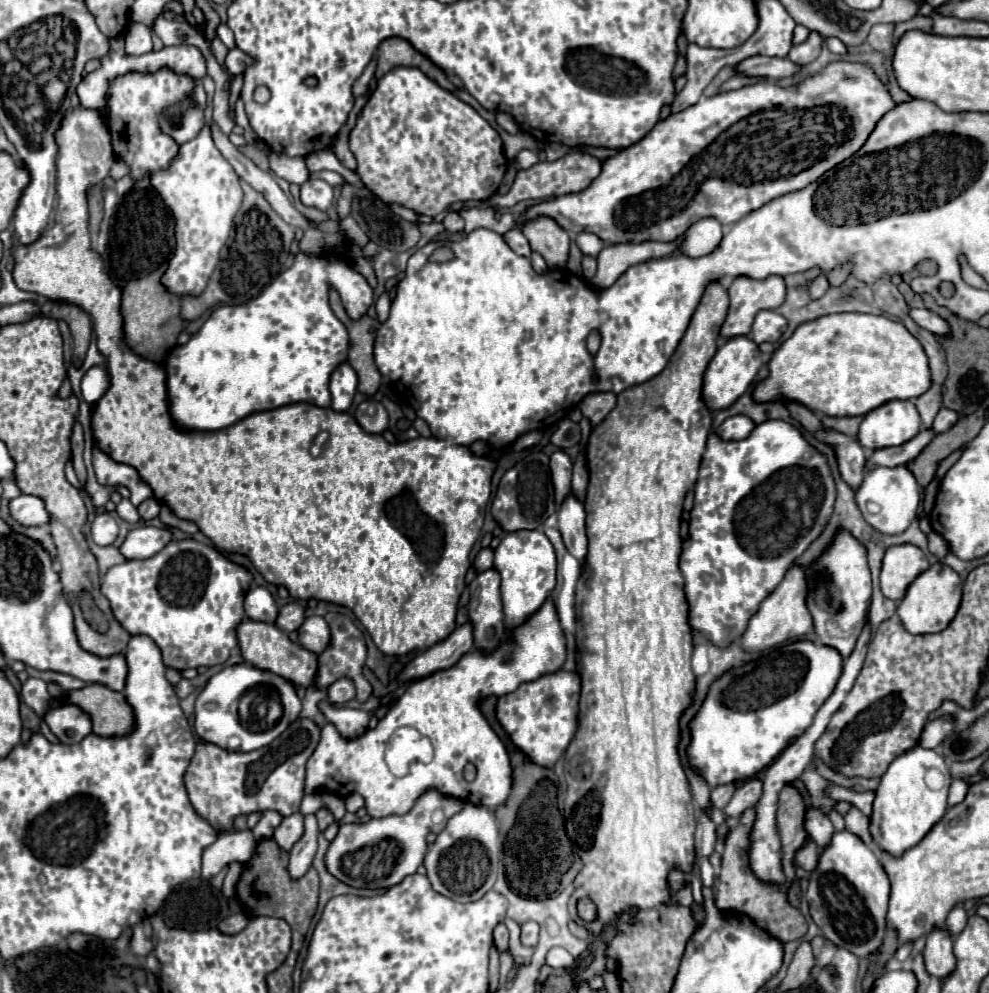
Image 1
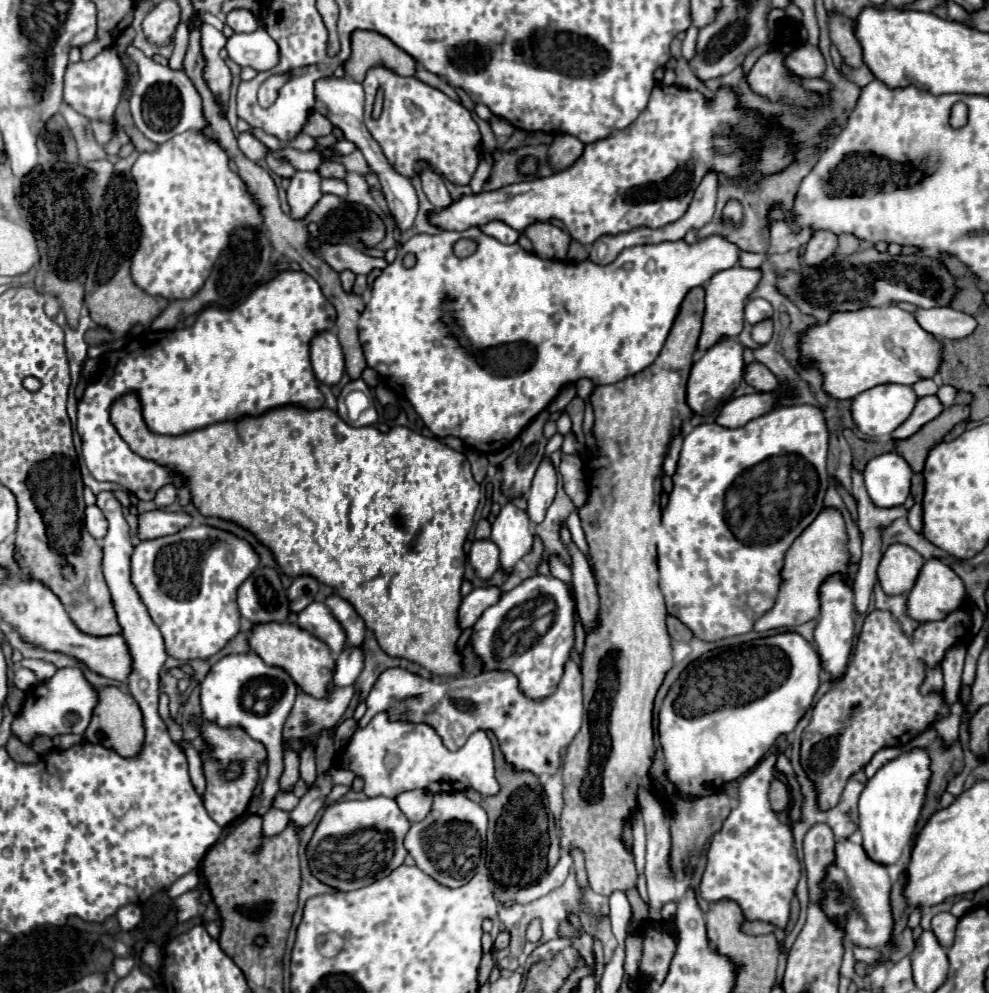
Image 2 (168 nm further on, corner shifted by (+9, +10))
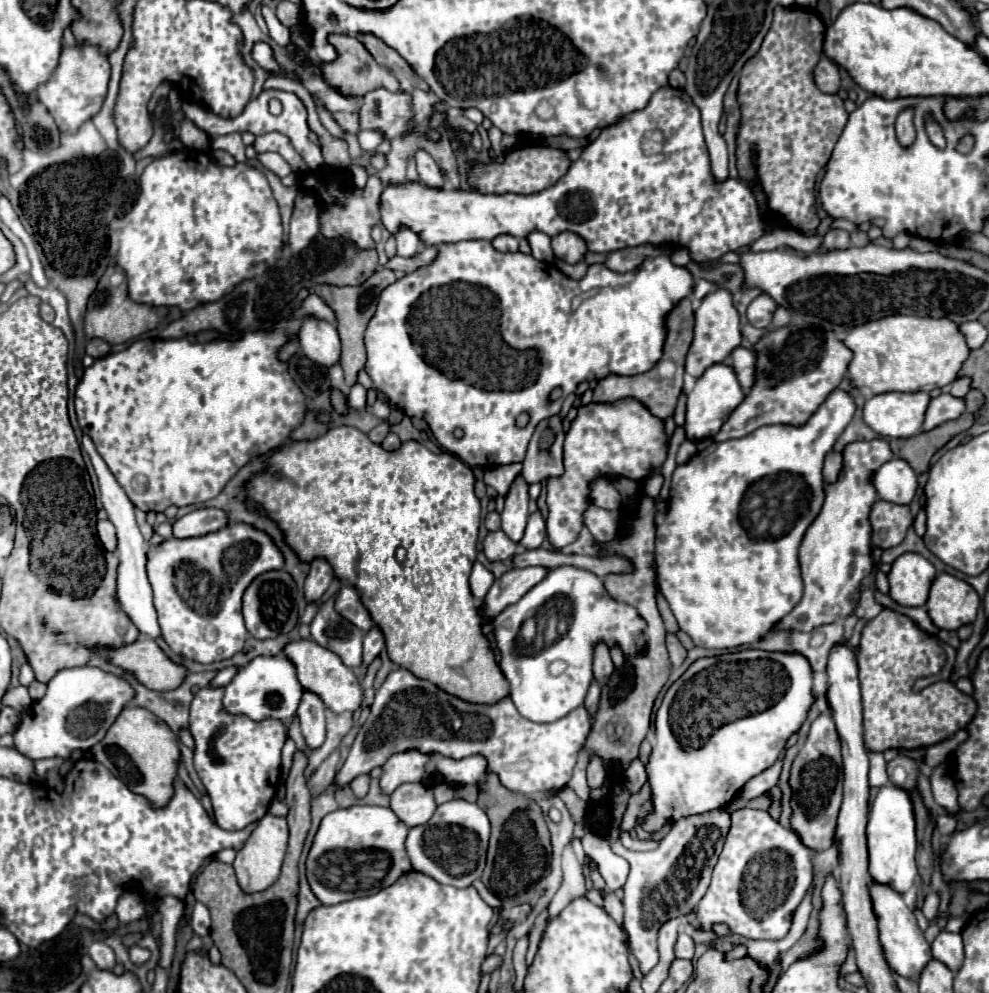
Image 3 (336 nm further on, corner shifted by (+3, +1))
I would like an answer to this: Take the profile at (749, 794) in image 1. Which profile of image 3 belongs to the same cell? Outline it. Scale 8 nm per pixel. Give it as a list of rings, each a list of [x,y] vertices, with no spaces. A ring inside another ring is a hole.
[[[724,808],[718,810],[710,810],[710,812],[702,812],[702,814],[694,814],[694,816],[686,816],[680,818],[672,824],[670,832],[660,840],[660,846],[652,852],[630,852],[622,845],[619,837],[619,827],[612,821],[606,832],[606,838],[611,845],[612,850],[620,856],[624,856],[630,862],[630,874],[628,874],[628,882],[624,884],[624,928],[628,934],[628,944],[630,944],[630,952],[636,956],[638,964],[640,964],[640,972],[648,974],[656,964],[658,964],[658,950],[656,950],[656,934],[658,928],[676,916],[688,914],[690,910],[696,908],[696,904],[700,902],[700,898],[706,894],[708,886],[710,886],[710,876],[712,870],[716,866],[716,860],[722,852],[724,846],[724,838],[730,830],[730,814]]]

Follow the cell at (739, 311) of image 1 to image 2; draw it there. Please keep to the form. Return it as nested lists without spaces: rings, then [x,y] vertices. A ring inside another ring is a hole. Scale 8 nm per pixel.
[[[732,267],[732,269],[724,269],[720,273],[714,273],[712,279],[708,281],[706,289],[706,309],[704,309],[704,317],[702,317],[702,333],[700,333],[700,341],[698,341],[698,351],[706,351],[712,345],[716,345],[720,339],[724,337],[736,337],[742,331],[744,325],[744,305],[746,305],[746,297],[756,289],[760,281],[760,271],[758,269],[742,269],[742,267]]]

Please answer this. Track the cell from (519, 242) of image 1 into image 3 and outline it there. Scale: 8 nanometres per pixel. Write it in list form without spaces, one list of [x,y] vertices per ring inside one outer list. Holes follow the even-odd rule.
[[[500,234],[492,240],[492,246],[500,252],[518,252],[518,238],[510,234]]]

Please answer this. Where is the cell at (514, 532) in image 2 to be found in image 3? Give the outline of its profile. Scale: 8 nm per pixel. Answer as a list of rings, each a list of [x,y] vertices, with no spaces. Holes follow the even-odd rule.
[[[518,476],[506,496],[506,506],[502,512],[502,532],[512,542],[518,544],[524,536],[526,522],[528,522],[528,486]]]

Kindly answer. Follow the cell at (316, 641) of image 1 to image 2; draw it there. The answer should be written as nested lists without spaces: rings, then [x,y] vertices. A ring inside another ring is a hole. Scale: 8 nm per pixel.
[[[310,603],[300,615],[298,615],[298,625],[306,631],[310,631],[314,637],[322,639],[324,643],[330,645],[330,651],[334,655],[338,655],[344,645],[346,645],[346,637],[344,637],[344,629],[342,625],[336,621],[336,617],[332,617],[330,609],[324,603]]]

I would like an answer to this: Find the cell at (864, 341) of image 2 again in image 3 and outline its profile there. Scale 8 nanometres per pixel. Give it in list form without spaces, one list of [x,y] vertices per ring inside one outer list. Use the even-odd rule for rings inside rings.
[[[886,316],[874,322],[866,322],[862,326],[852,328],[844,340],[842,340],[852,352],[852,360],[848,364],[848,376],[850,384],[854,388],[870,388],[874,394],[882,392],[930,392],[934,388],[942,388],[946,384],[952,384],[956,380],[956,374],[964,360],[970,354],[970,348],[966,346],[966,340],[958,326],[950,322],[948,318],[918,318],[918,316]]]

